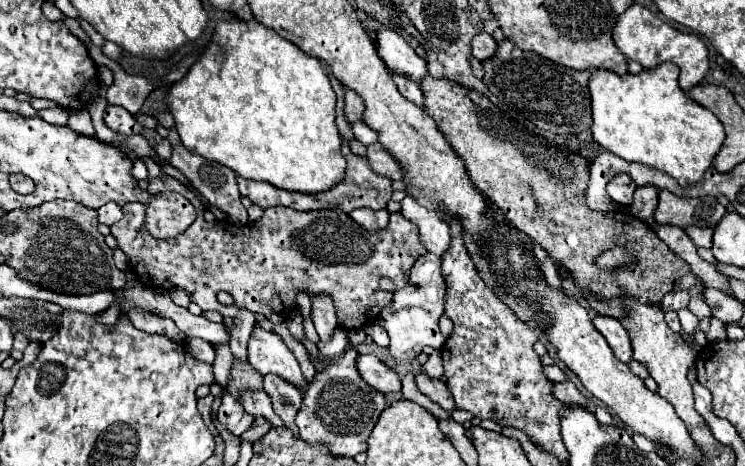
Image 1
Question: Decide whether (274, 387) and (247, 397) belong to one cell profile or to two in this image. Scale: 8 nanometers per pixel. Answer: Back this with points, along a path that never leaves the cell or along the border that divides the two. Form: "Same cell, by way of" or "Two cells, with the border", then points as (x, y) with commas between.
Two cells, with the border (264, 390), (264, 392), (267, 393), (267, 395), (271, 398), (273, 411), (275, 411), (275, 413), (280, 417), (280, 420), (283, 420), (284, 426)

